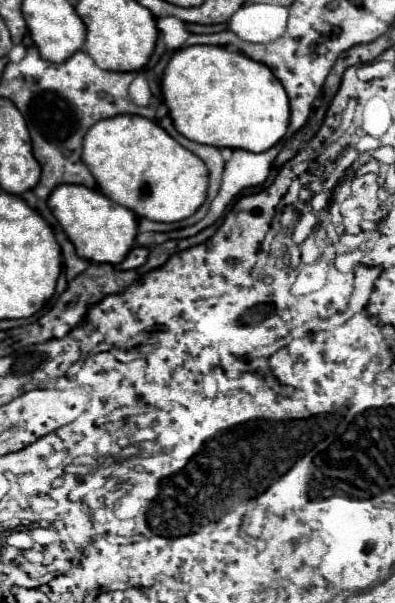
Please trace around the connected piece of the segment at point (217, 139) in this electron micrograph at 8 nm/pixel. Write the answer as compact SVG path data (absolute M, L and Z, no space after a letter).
M195 45L177 50L163 72L161 90L177 132L199 144L231 150L239 148L247 152L265 152L283 138L289 126L289 100L283 84L265 64L249 60L241 52L229 52L223 46Z

